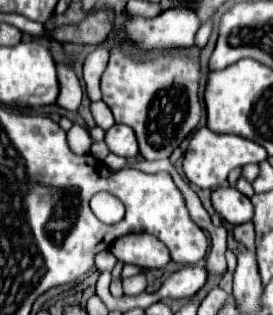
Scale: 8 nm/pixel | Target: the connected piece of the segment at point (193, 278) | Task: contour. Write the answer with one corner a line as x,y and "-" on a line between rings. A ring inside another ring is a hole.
183,267
177,273
169,275
159,289
159,297
183,299
197,293
207,281
207,273
203,267

